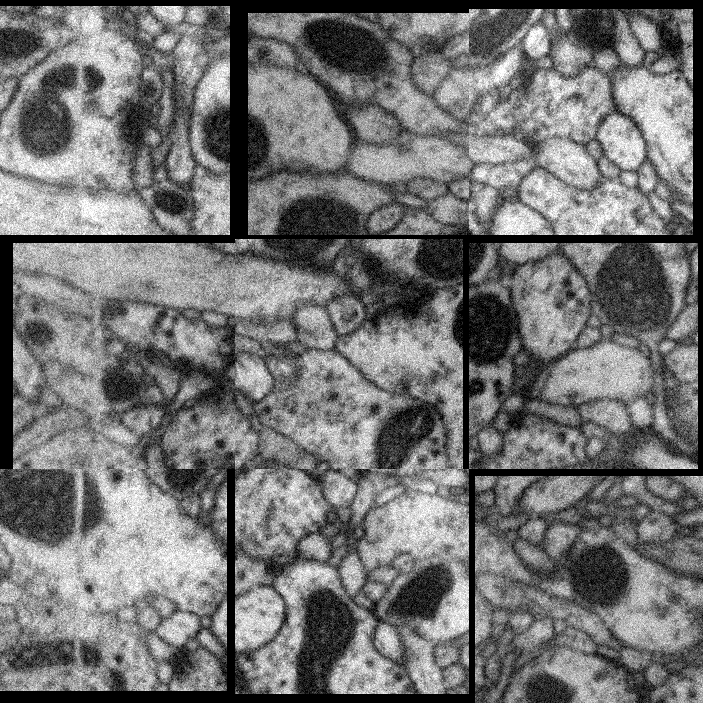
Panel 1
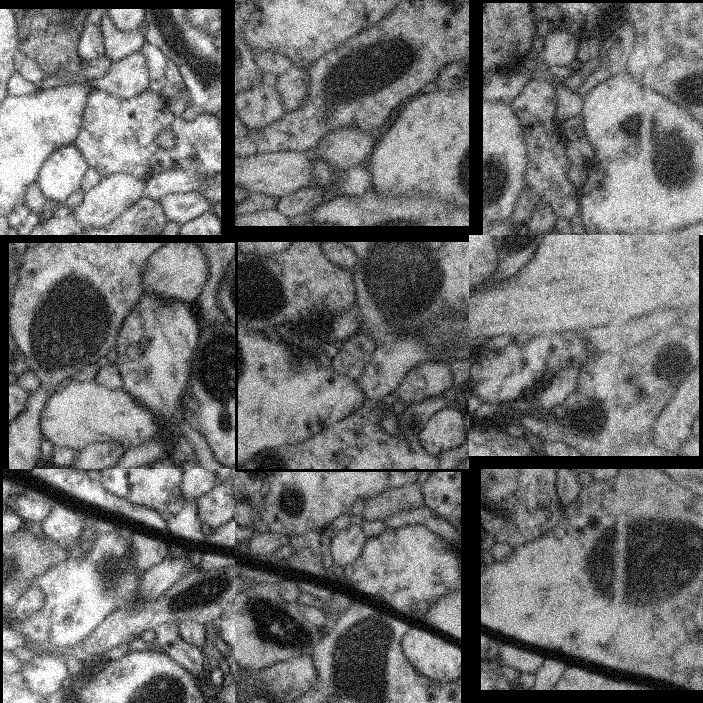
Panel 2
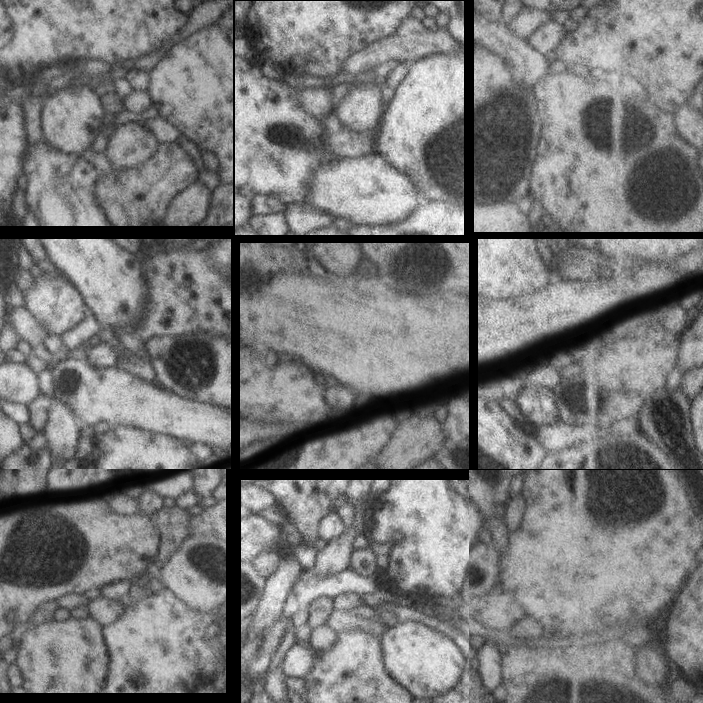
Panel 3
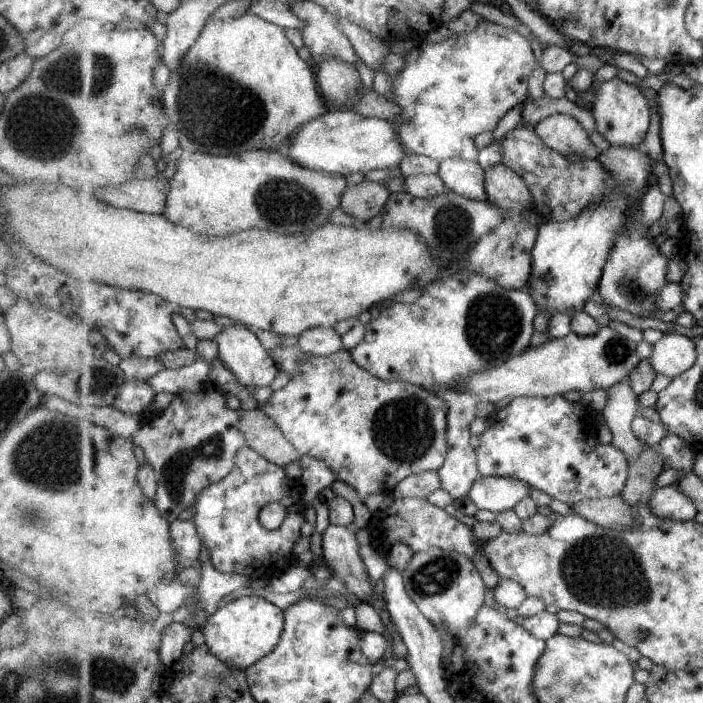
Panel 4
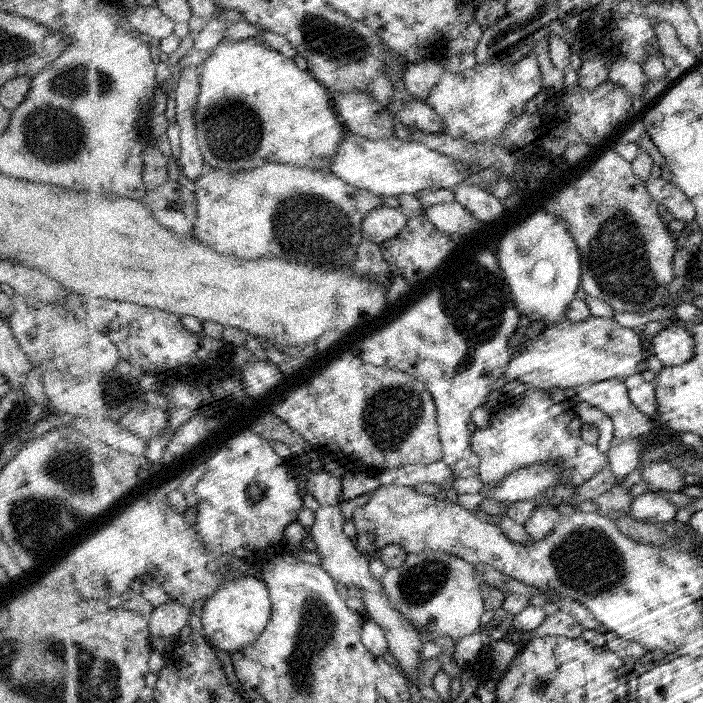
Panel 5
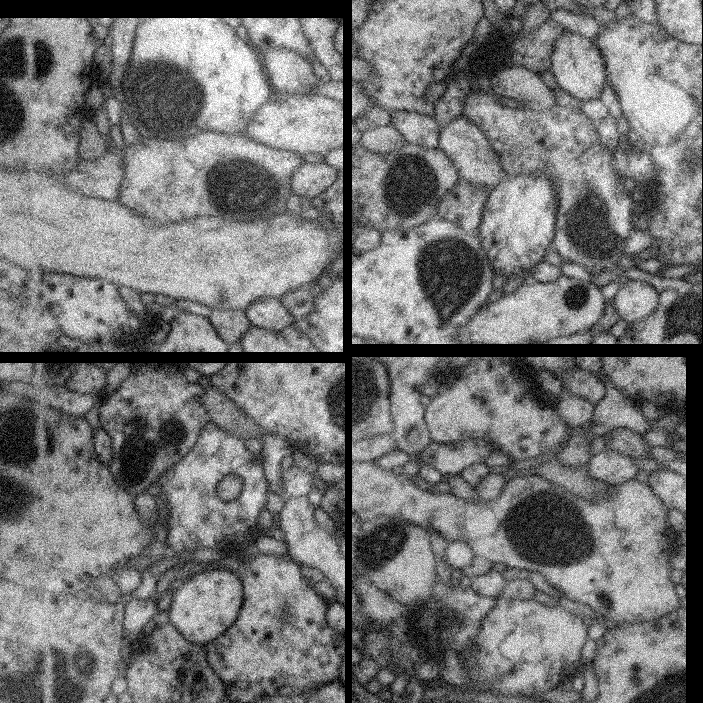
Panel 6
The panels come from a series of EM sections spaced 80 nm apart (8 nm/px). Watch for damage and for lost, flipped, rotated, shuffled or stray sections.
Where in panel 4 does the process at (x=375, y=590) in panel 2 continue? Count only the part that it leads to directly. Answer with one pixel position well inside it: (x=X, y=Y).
(x=227, y=514)

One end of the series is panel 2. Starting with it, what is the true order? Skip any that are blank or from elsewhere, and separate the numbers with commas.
2, 1, 5, 6, 4, 3

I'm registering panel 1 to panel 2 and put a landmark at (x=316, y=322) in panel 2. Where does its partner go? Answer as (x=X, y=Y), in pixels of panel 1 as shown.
(x=387, y=281)

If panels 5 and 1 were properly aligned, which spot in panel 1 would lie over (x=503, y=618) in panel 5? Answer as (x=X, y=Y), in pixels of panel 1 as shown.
(x=514, y=631)

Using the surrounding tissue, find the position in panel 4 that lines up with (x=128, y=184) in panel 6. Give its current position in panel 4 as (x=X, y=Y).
(x=181, y=201)

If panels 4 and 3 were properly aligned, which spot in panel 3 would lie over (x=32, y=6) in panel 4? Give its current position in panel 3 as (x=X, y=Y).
(x=672, y=57)

